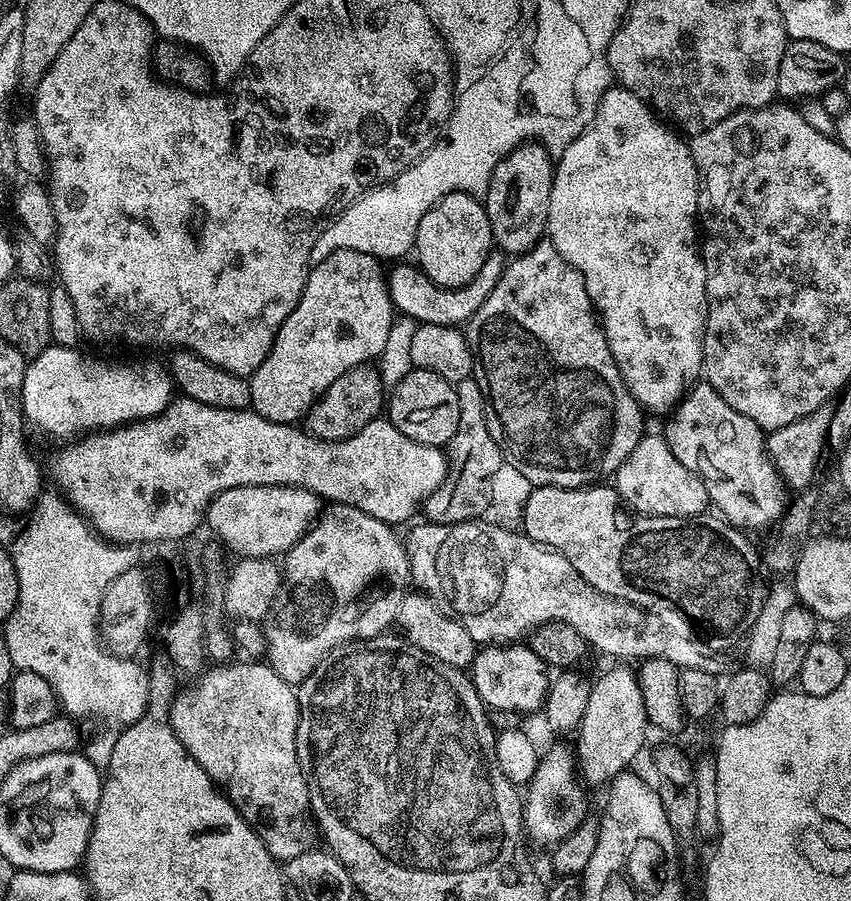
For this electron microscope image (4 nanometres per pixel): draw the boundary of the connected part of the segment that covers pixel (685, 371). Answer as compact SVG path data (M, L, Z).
M609 86L598 102L596 117L579 138L570 142L570 146L566 146L563 152L559 153L552 173L547 239L552 241L558 254L562 254L562 258L566 258L566 262L570 262L570 266L574 266L582 274L586 282L586 290L592 299L592 306L596 309L598 319L606 334L610 354L614 354L614 362L620 368L620 373L624 375L632 396L640 403L640 407L649 413L664 411L667 413L675 409L686 391L686 385L701 375L704 366L704 327L708 317L708 299L706 298L706 266L701 245L698 243L702 185L689 141L683 138L685 139L679 131L673 130L657 113L653 112L645 100L638 98L625 88Z

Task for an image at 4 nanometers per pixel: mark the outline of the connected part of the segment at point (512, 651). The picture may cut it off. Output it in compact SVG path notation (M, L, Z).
M517 642L507 646L484 646L477 651L470 669L472 685L489 709L497 708L500 714L532 712L541 707L548 695L549 669L534 654L530 646Z

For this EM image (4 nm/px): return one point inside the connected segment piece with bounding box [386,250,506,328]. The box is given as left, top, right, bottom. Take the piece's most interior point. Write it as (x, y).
(414, 294)

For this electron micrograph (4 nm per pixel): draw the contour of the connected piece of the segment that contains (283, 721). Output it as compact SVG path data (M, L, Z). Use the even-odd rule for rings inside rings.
M232 662L225 666L212 666L208 673L201 680L193 692L183 692L173 699L170 705L170 723L178 742L186 746L186 750L206 770L206 774L211 778L212 783L219 786L224 795L228 797L229 802L240 811L240 816L249 826L256 831L258 838L270 850L270 854L278 862L286 862L290 858L298 858L298 854L306 854L310 850L308 844L308 824L310 828L310 805L308 802L308 783L300 769L298 754L296 753L296 731L298 730L298 718L300 717L300 707L296 697L296 688L288 684L272 669L272 665L267 662L244 662L248 664L238 664Z

